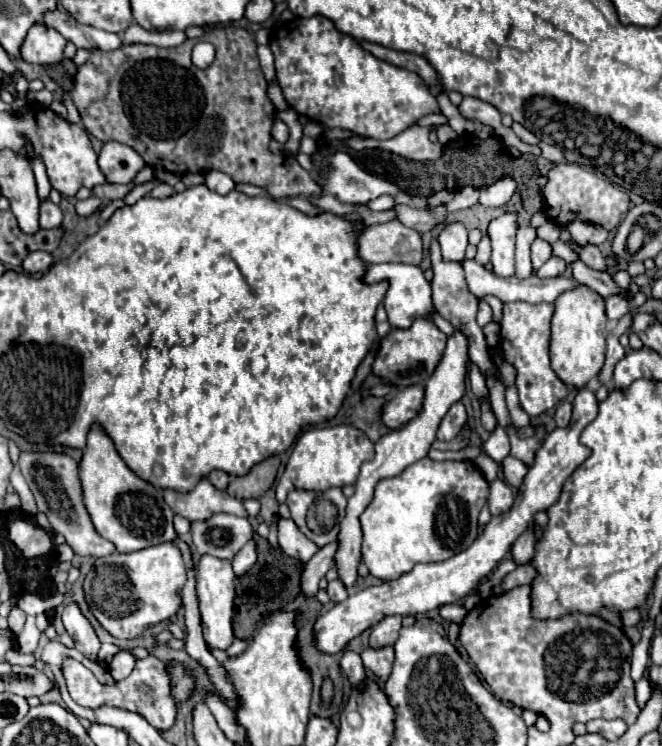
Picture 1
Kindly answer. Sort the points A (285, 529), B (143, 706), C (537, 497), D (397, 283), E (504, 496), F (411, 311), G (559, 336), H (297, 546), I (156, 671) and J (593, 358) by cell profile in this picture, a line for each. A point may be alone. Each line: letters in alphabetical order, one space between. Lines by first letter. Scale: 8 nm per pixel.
A H
B I
C
D F
E
G J

